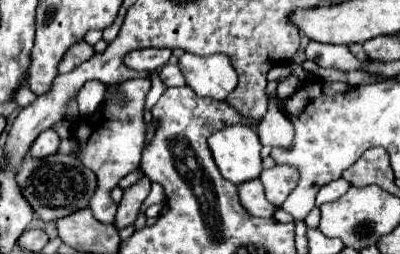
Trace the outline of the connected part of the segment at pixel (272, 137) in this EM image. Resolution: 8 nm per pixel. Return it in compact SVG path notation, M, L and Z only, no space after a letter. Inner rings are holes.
M275 92L269 94L269 110L265 114L265 118L261 120L257 134L263 146L279 146L279 148L293 148L293 124L277 110L275 106ZM265 118L273 118L273 120L265 120Z

